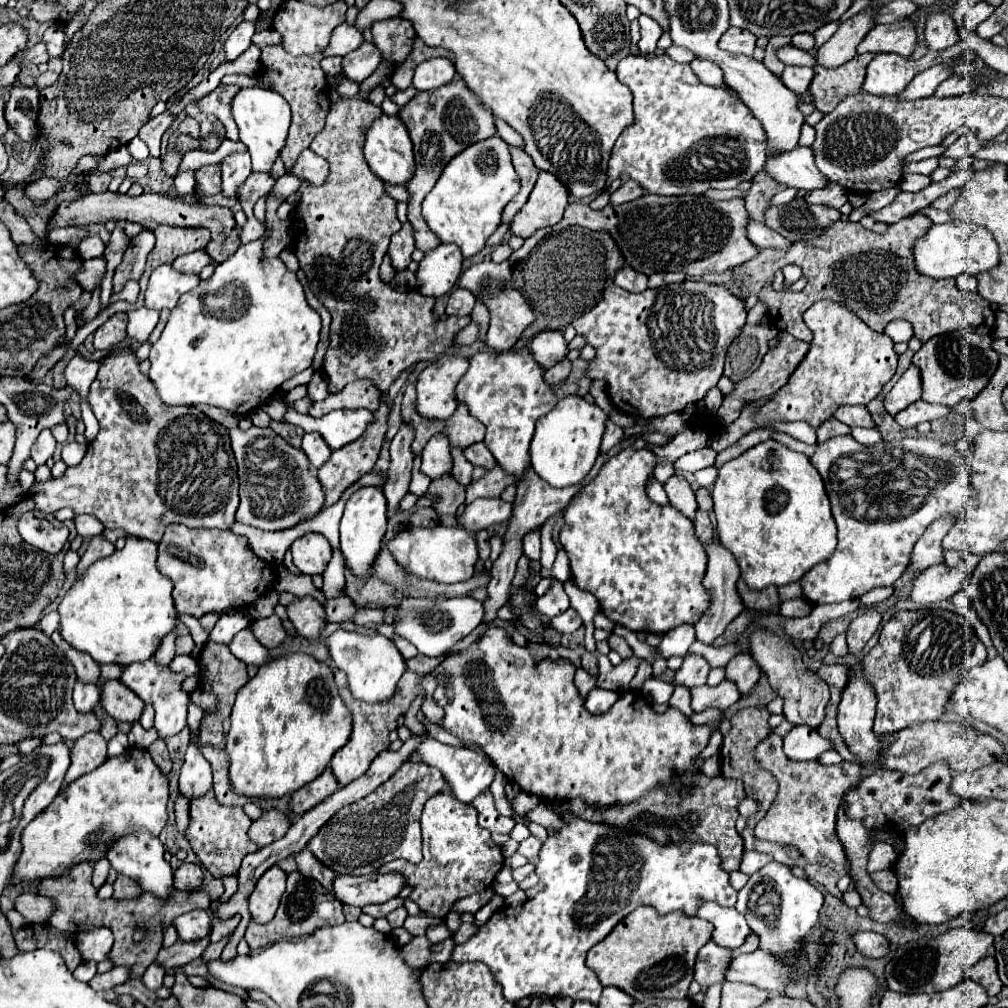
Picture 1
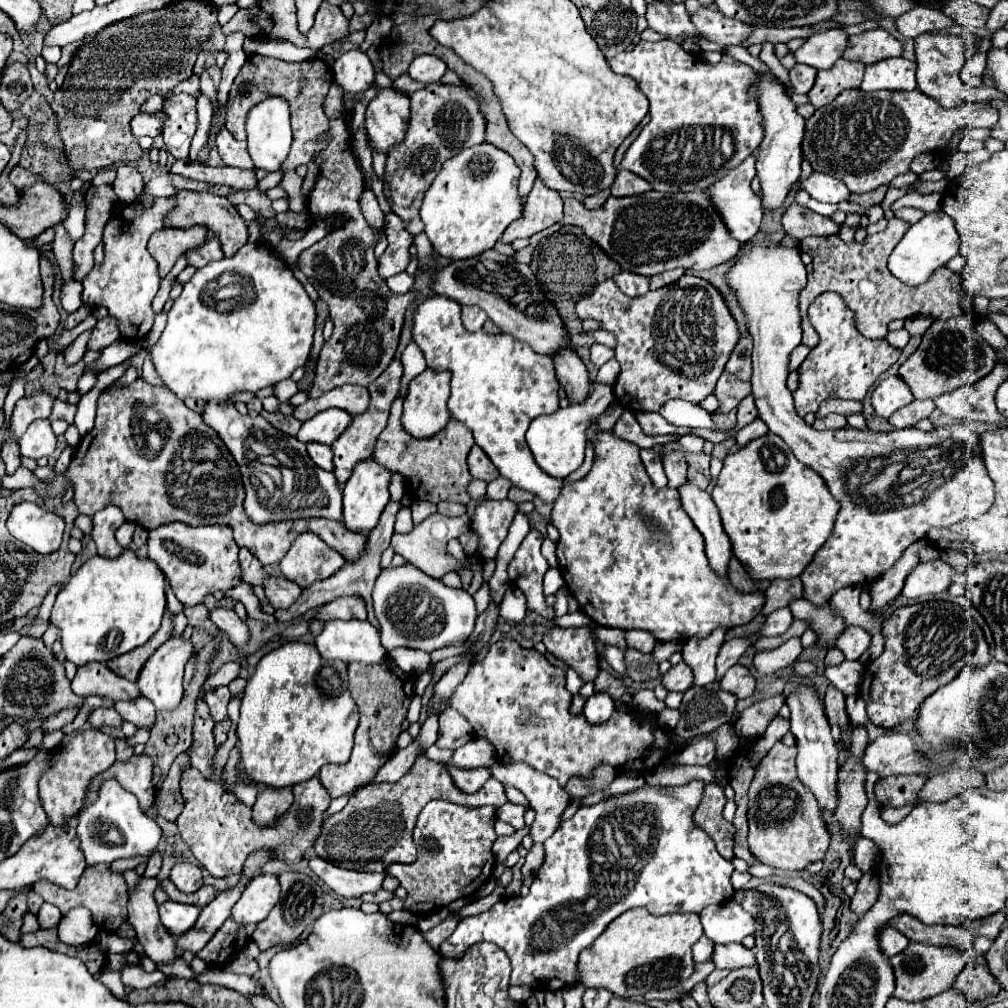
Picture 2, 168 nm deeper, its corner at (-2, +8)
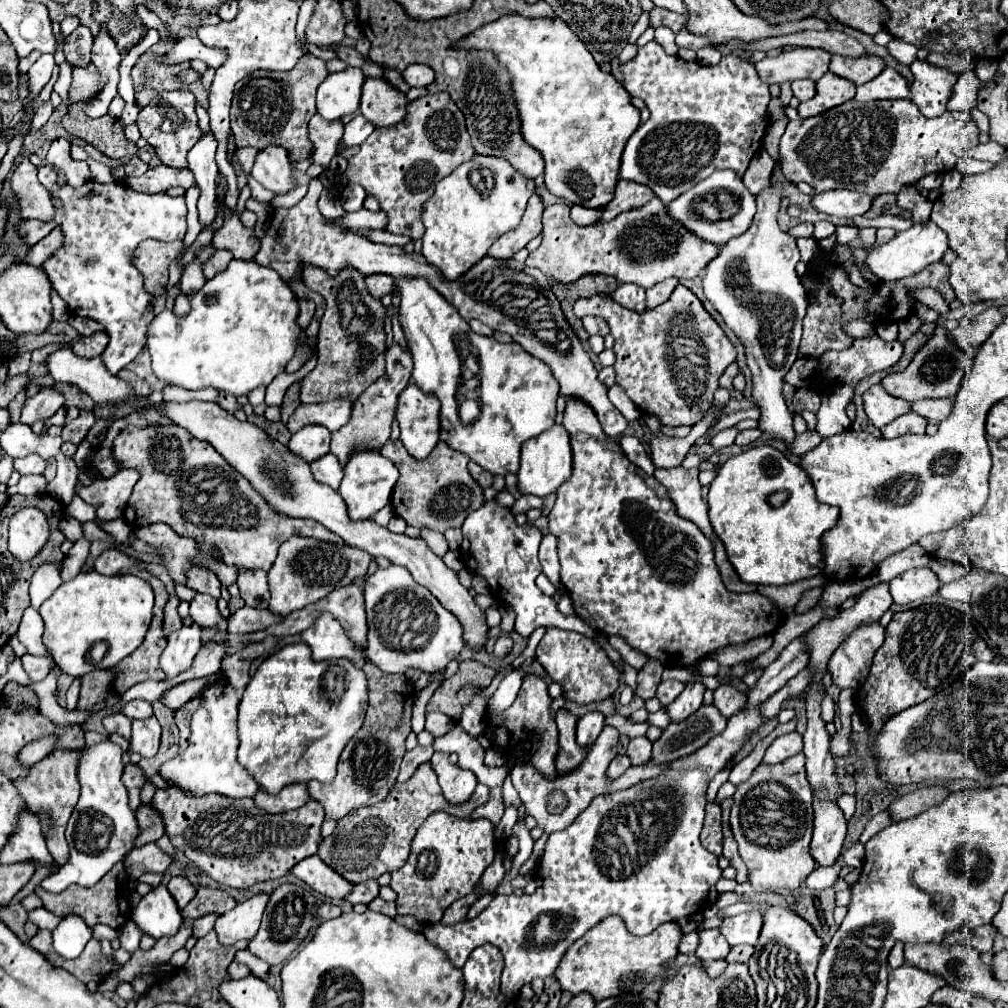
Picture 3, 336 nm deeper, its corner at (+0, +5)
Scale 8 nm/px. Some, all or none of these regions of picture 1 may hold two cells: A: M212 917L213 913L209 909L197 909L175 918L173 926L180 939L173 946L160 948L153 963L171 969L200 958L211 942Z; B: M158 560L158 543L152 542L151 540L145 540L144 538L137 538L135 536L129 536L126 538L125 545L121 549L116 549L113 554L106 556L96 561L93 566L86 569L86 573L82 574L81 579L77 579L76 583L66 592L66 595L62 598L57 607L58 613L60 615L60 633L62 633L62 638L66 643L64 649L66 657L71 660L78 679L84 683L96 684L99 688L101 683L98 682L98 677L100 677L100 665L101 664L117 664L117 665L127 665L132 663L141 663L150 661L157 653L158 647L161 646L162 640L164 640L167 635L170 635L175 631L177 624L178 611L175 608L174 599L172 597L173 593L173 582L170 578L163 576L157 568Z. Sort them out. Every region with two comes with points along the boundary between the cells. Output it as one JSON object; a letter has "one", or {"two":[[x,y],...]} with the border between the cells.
{"A":{"two":[[208,938],[204,937],[200,940],[189,942],[179,941]]},"B":{"two":[[66,644],[68,643],[77,649],[89,653],[100,664]]}}

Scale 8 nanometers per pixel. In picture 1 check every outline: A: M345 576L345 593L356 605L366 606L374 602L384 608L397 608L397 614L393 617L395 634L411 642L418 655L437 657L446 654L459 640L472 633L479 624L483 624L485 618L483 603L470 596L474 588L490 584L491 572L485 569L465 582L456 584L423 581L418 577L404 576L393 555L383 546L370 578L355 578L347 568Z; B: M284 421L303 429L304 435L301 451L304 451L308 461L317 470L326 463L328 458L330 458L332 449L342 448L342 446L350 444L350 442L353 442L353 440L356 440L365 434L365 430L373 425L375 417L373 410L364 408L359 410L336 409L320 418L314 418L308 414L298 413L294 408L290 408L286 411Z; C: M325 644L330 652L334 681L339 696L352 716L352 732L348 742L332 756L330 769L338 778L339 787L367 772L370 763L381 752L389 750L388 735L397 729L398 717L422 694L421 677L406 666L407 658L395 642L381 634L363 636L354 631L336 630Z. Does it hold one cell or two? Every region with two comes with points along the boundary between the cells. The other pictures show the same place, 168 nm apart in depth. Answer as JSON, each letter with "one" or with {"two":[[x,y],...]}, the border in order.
{"A":{"two":[[469,596],[437,597],[432,600],[420,597],[406,597],[396,607]]},"B":{"two":[[304,433],[315,431],[331,449]]},"C":{"two":[[332,667],[345,674],[348,688],[355,697],[368,702],[390,699],[406,668]]}}

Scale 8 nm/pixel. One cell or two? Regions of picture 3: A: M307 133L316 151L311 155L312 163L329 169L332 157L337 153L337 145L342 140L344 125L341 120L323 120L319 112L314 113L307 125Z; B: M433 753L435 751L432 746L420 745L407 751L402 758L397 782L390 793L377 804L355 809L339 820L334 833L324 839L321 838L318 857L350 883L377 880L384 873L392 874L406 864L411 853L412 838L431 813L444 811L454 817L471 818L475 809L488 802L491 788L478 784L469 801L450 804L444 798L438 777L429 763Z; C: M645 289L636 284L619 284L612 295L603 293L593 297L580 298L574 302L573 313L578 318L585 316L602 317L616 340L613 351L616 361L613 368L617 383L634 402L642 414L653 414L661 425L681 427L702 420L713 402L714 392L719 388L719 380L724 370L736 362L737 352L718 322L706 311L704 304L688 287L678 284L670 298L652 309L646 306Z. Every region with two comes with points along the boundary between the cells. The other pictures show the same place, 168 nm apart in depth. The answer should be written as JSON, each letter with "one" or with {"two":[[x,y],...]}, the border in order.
{"A":"one","B":{"two":[[428,762],[424,762],[403,782],[396,782]]},"C":{"two":[[610,296],[633,311],[639,312],[646,308]]}}

